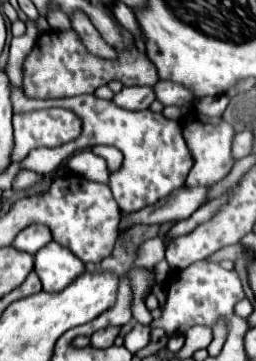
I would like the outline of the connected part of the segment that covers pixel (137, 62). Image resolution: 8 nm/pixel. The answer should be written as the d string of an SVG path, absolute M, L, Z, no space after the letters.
M73 28L65 32L43 32L23 62L23 94L27 98L67 98L77 94L93 94L99 86L105 86L111 80L121 80L125 86L153 86L157 84L159 74L147 54L143 54L137 46L131 50L131 54L117 52L115 60L89 54Z

